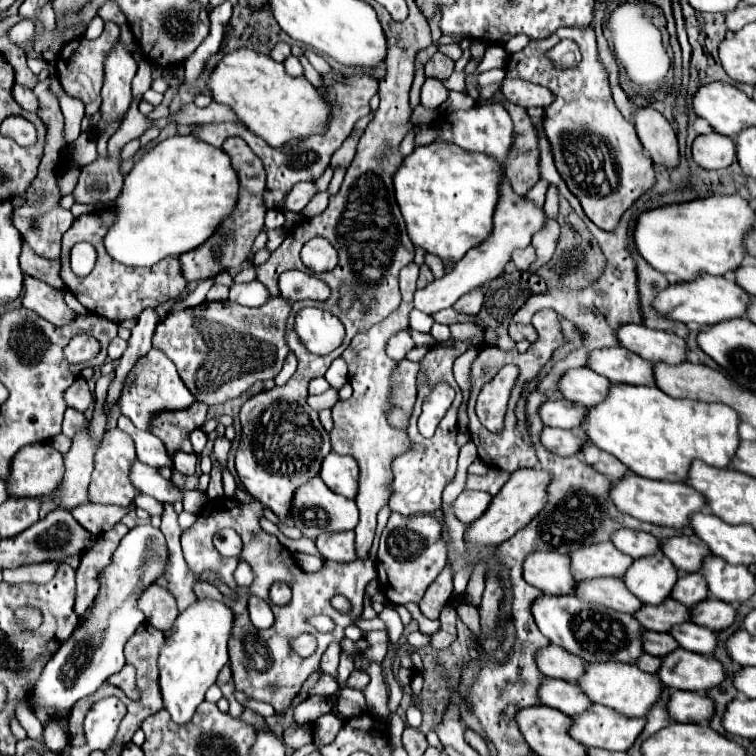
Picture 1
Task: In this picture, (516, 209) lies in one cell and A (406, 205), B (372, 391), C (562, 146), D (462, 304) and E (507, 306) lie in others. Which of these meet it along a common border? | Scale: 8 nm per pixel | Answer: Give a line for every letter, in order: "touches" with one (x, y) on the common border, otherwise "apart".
A: touches (491, 226)
B: touches (413, 298)
C: apart
D: touches (467, 292)
E: touches (493, 278)

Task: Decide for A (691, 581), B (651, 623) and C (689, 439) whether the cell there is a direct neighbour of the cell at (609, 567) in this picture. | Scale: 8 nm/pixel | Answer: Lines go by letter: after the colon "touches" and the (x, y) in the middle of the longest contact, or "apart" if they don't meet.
A: apart
B: apart
C: apart

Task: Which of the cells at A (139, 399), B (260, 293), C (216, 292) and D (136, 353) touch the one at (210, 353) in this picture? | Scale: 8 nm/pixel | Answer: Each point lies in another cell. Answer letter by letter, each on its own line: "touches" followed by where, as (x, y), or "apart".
A: touches (177, 372)
B: touches (249, 306)
C: touches (216, 301)
D: touches (154, 333)

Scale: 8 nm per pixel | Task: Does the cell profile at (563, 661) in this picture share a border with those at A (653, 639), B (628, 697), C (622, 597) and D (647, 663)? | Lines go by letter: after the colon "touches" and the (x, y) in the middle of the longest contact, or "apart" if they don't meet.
A: apart
B: touches (583, 674)
C: apart
D: apart

